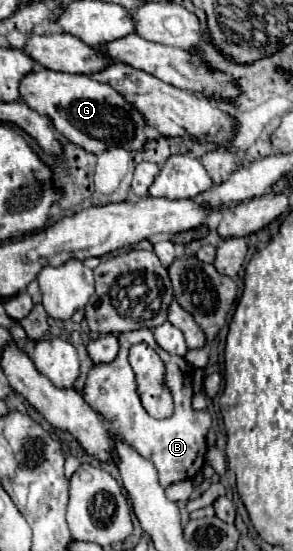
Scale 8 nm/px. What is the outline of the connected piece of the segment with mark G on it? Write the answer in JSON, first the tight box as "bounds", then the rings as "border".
{"bounds":[19,68,147,156],"border":[[[37,68],[21,78],[19,92],[21,100],[29,108],[39,112],[41,116],[51,118],[55,130],[61,136],[97,156],[111,146],[141,150],[147,142],[143,134],[145,120],[141,118],[141,114],[111,86],[95,82],[85,74],[63,74],[47,68]]]}

